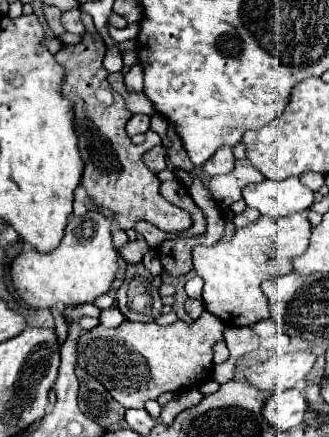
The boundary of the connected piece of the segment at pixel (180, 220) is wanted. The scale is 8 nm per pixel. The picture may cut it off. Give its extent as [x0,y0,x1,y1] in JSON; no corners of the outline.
[55,34,191,232]

